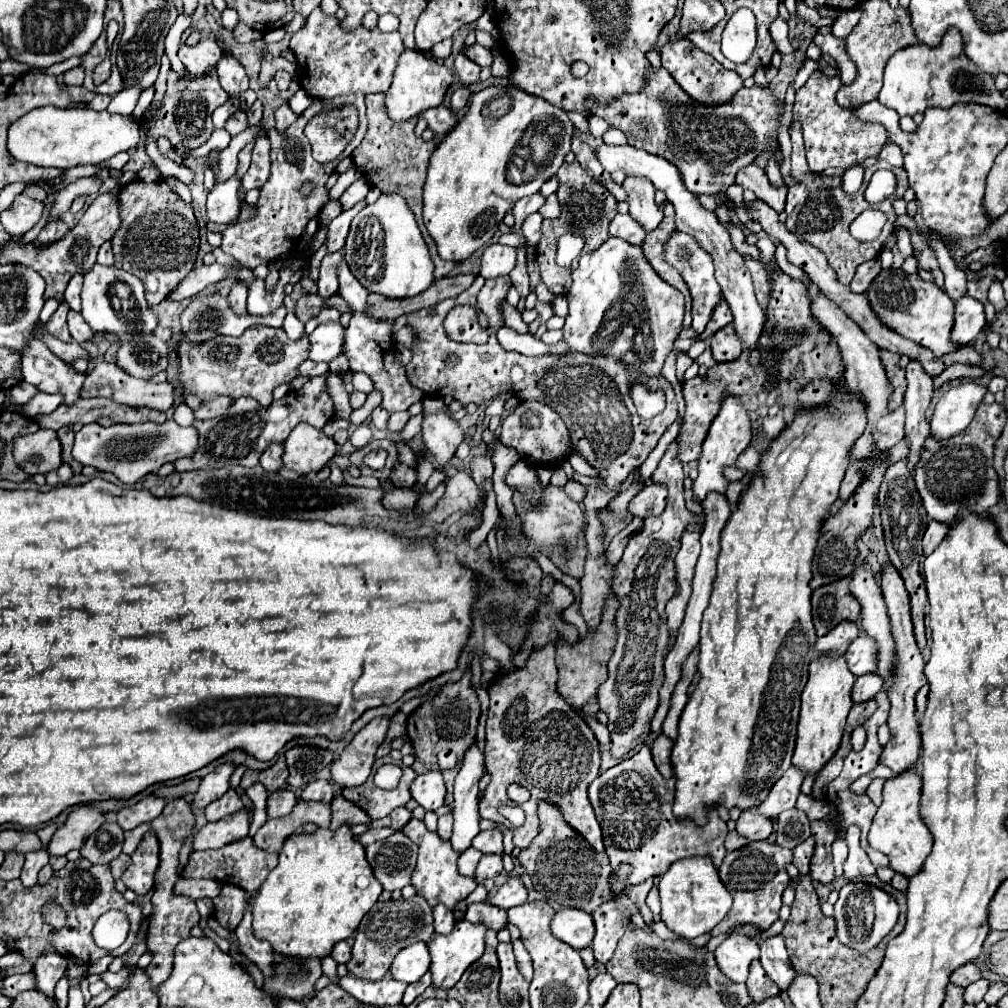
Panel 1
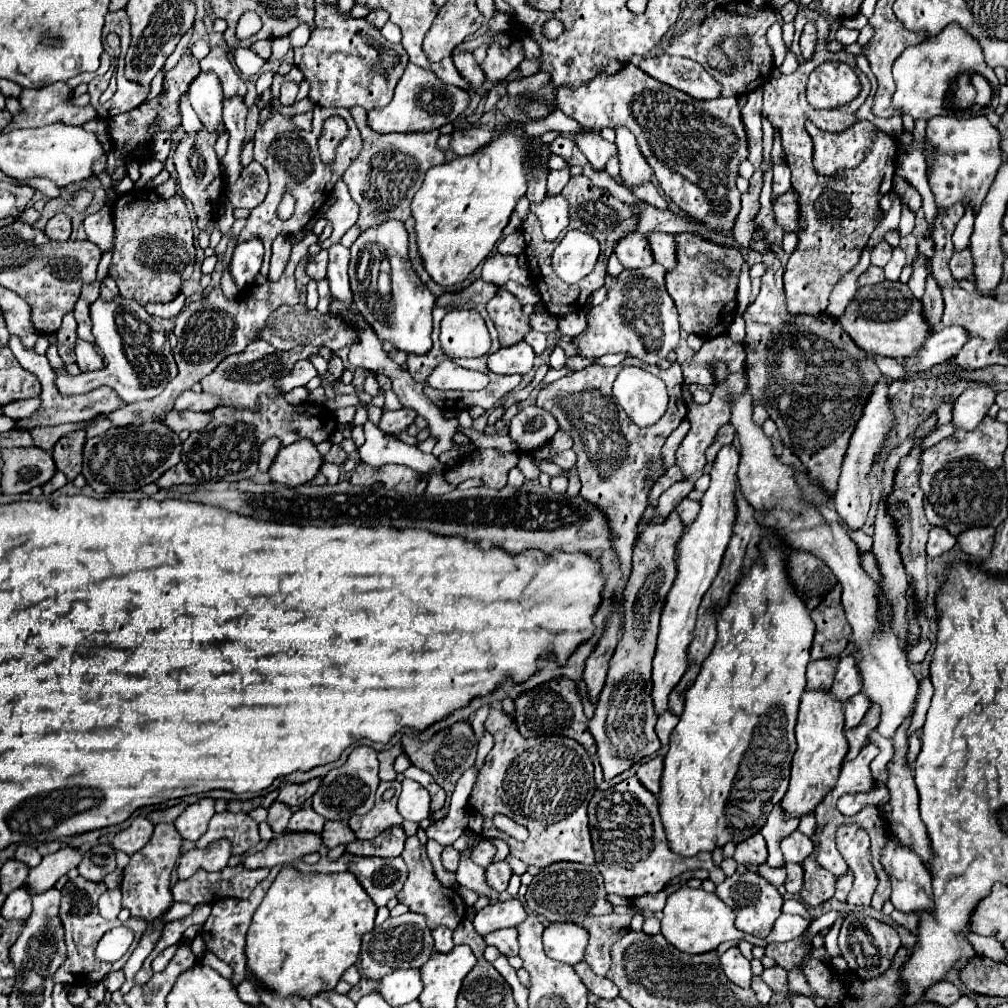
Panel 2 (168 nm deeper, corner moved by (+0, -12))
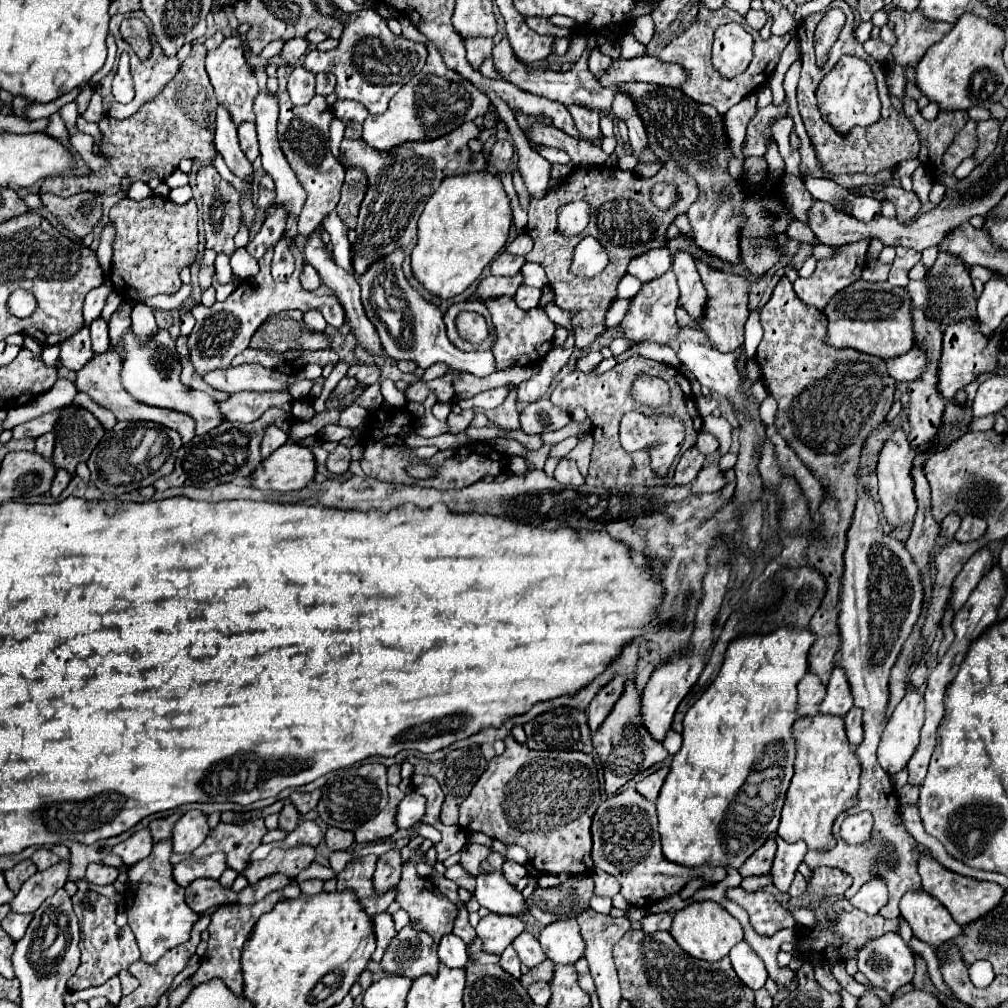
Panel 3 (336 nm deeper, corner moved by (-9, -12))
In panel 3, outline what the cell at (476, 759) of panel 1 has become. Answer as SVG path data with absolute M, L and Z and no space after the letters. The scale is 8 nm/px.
M497 871L479 873L473 897L479 901L479 905L499 915L521 915L527 909L523 895L517 893L517 889Z

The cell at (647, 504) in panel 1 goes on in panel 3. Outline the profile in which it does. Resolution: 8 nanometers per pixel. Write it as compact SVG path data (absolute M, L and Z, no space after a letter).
M707 465L701 469L701 473L695 477L691 483L691 493L701 495L701 493L717 493L725 485L723 473L719 471L719 465Z

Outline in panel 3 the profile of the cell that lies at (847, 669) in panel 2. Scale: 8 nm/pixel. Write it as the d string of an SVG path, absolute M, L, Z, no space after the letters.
M835 667L829 685L827 685L827 695L821 703L819 713L829 713L829 715L845 715L853 707L851 699L851 687L847 687L847 675L843 667Z

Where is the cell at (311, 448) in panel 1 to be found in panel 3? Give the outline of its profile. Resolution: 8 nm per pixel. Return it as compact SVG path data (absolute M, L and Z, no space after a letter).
M285 443L271 457L259 463L253 477L253 487L275 491L299 491L313 481L317 463L311 449L299 443Z

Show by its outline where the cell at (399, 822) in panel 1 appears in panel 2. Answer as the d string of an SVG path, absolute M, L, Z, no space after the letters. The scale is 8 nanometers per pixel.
M392 827L390 831L384 831L382 835L370 839L370 841L352 841L346 845L346 853L358 855L358 857L398 857L404 849L406 833L402 827Z

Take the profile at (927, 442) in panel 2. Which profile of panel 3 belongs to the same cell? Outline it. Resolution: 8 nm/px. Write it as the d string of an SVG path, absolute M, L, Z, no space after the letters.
M989 415L982 418L974 418L969 426L969 431L987 431L994 427L995 416Z

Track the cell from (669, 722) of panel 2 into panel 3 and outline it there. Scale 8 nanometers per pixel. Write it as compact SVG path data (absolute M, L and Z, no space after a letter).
M669 731L667 737L665 737L665 741L663 741L663 745L665 745L665 749L667 749L671 755L675 755L675 753L679 751L679 747L681 747L681 733Z

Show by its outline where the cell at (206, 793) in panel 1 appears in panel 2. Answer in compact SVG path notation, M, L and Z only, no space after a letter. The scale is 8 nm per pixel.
M200 799L194 805L188 805L180 817L176 819L174 827L186 841L198 841L208 827L208 821L214 815L214 799Z

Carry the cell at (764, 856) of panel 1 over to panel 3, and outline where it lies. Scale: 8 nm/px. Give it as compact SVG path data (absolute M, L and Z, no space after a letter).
M729 887L725 891L725 897L749 913L751 925L759 935L771 937L779 929L791 929L795 925L793 913L765 891L749 893L743 887Z

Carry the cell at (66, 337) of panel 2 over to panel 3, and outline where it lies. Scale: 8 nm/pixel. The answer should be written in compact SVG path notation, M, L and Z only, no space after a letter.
M83 325L71 339L61 343L61 363L67 369L79 371L85 367L85 363L93 357L91 351L91 339L89 339L89 327Z

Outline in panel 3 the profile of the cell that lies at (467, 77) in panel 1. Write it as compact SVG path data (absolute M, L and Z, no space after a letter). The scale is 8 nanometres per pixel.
M475 37L475 39L467 39L465 41L467 47L467 61L471 63L471 67L479 69L481 63L491 57L491 49L493 49L493 39L489 37Z

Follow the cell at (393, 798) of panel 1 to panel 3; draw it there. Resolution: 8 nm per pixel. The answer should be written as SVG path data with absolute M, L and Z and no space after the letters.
M391 785L388 787L389 803L387 803L387 807L377 817L369 819L367 823L363 823L355 831L355 841L357 843L371 843L371 841L389 837L389 835L393 835L397 831L397 827L395 827L395 811L397 811L397 805L403 799L403 793L401 793L398 786Z

